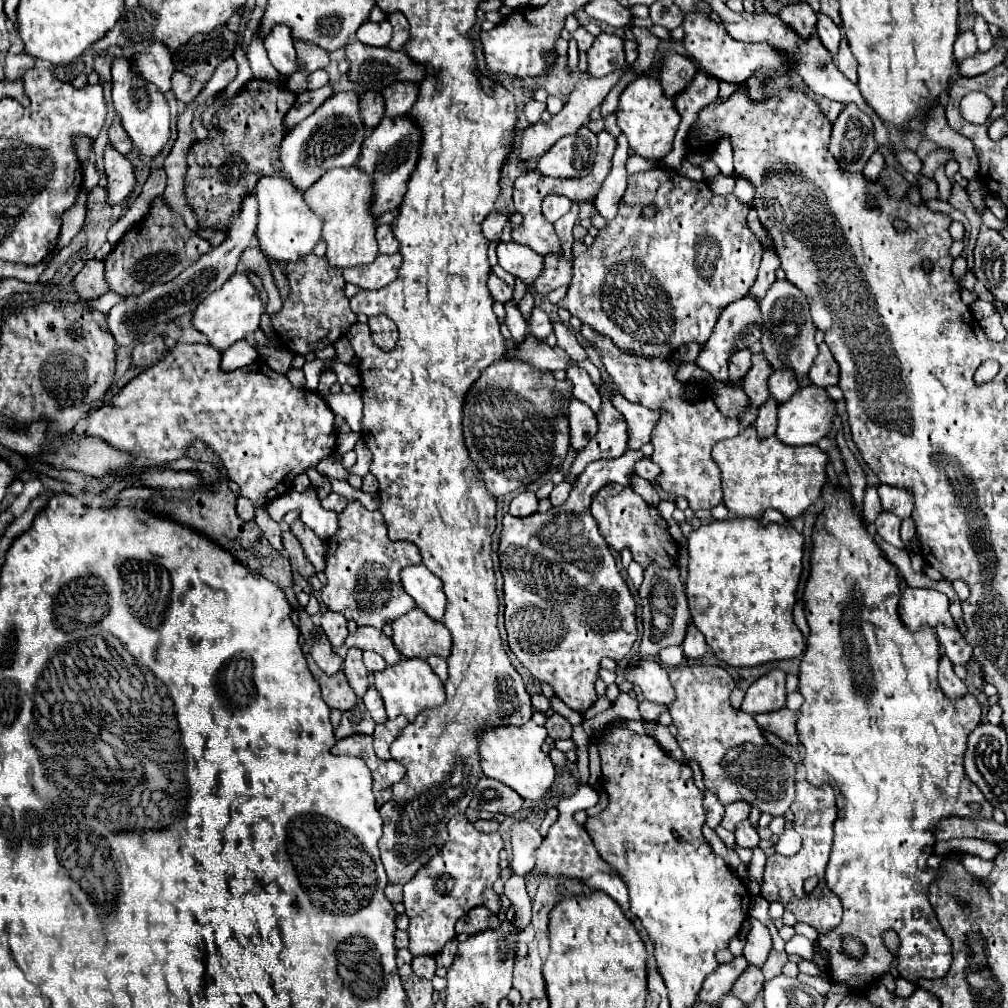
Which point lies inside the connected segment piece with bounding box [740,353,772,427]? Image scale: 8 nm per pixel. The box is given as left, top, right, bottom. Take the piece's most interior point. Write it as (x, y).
(755, 384)

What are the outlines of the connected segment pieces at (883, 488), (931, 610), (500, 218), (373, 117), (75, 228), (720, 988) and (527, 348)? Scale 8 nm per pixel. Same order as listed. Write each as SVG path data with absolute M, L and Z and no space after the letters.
M880 485L878 495L880 495L880 503L882 503L884 511L890 511L890 513L898 515L900 519L910 517L912 507L914 507L914 495L910 491L890 487L890 485Z
M906 587L898 605L898 613L910 631L920 631L922 627L936 629L938 625L956 627L948 611L948 597L936 589Z
M508 207L508 211L494 211L486 217L486 221L482 223L482 229L484 229L484 235L488 237L488 241L494 241L494 239L500 239L500 233L508 221L508 213L512 211L512 207Z
M366 91L360 97L360 115L366 125L366 129L374 129L376 123L384 117L382 115L382 93L378 91Z
M82 186L78 194L78 202L74 204L74 207L70 207L68 211L64 211L62 215L60 237L58 237L58 247L56 249L66 247L72 241L72 237L75 237L83 226L86 218L87 191Z
M736 957L732 963L728 965L720 965L714 973L710 973L702 985L700 991L700 1001L702 1003L712 1003L718 1005L718 999L722 999L722 995L726 995L732 985L736 983L738 975L742 975L742 971L746 971L750 963L746 961L746 957Z
M530 335L524 339L524 343L516 349L512 357L530 363L536 369L548 369L548 371L556 371L556 369L566 371L568 367L576 365L560 347L548 347L544 341L538 341Z

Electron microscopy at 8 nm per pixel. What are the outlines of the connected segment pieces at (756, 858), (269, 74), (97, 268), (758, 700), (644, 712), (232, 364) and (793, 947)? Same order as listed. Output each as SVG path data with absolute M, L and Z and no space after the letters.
M756 847L753 850L752 859L749 865L749 877L758 881L760 884L762 883L765 863L766 856L764 852L759 847Z
M260 31L254 33L254 37L248 45L248 61L250 61L250 67L252 67L256 79L268 79L268 81L278 81L280 79L278 71L272 67L268 55L266 55Z
M98 259L88 261L82 271L76 275L72 287L82 299L96 299L104 295L106 289L106 279L104 279L104 263Z
M772 669L768 675L760 677L746 691L746 699L742 703L742 711L750 715L778 711L786 703L786 673L780 669Z
M642 701L638 709L640 709L640 715L642 715L644 719L654 719L654 721L656 721L664 711L668 711L664 705L656 705L656 703L650 703L650 701Z
M238 341L238 343L230 345L226 351L222 351L220 367L222 367L222 371L234 371L256 359L258 359L256 349L248 341Z
M794 935L788 943L786 943L786 953L788 955L798 955L802 959L812 959L812 951L814 943L810 939L806 939L804 935Z

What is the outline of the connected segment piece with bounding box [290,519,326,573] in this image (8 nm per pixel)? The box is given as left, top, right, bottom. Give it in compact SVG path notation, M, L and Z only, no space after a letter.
M296 519L290 525L290 531L302 543L302 549L304 549L306 557L310 559L310 563L316 567L316 571L322 573L324 567L326 567L326 543L322 539L318 539L314 535L314 531L310 531L300 519Z

